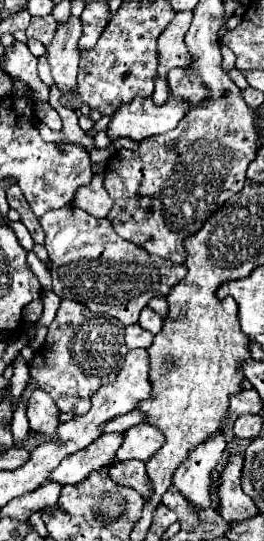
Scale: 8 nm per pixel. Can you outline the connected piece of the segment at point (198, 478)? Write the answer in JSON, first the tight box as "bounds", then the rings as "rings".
{"bounds":[173,430,225,506],"rings":[[[221,430],[213,440],[205,440],[205,444],[193,448],[193,452],[189,452],[189,460],[175,472],[173,486],[195,506],[211,506],[211,470],[217,466],[223,450],[225,436]]]}

